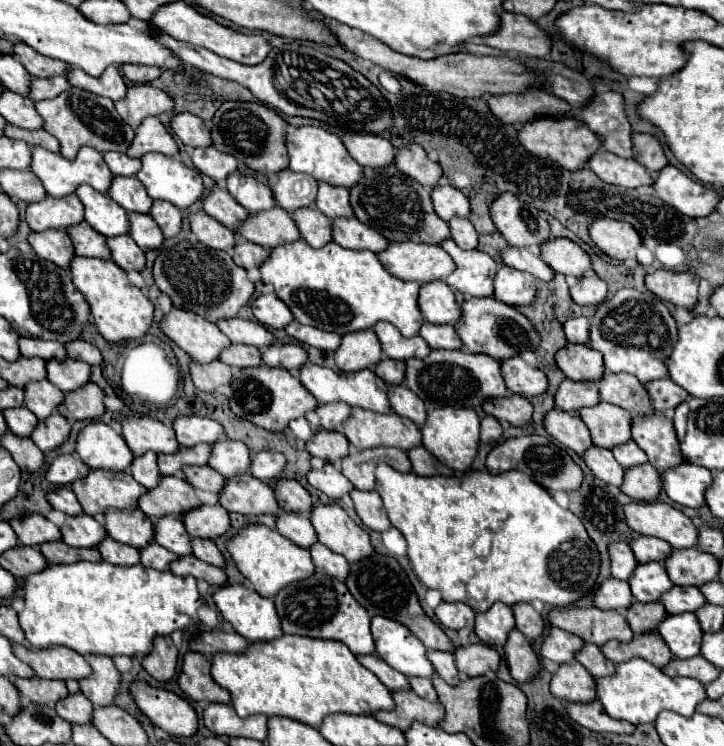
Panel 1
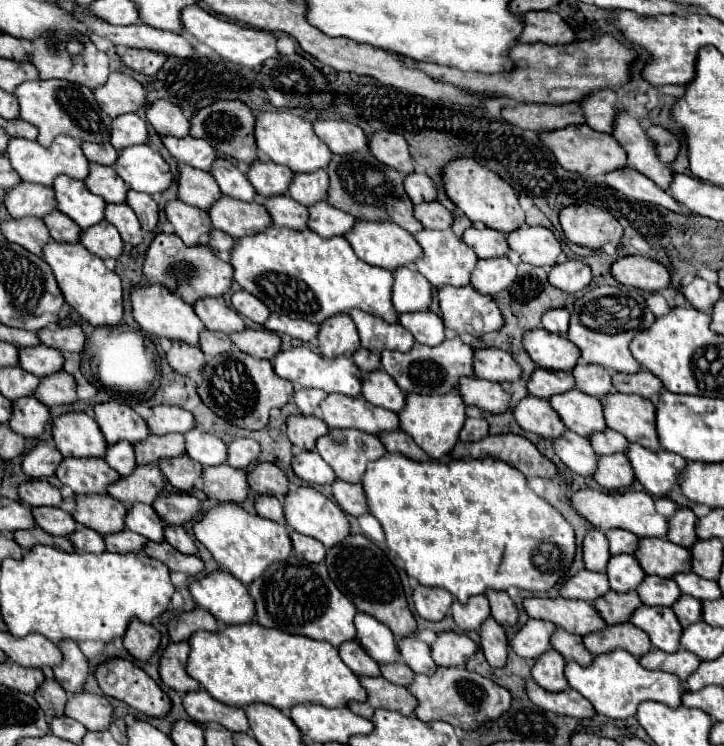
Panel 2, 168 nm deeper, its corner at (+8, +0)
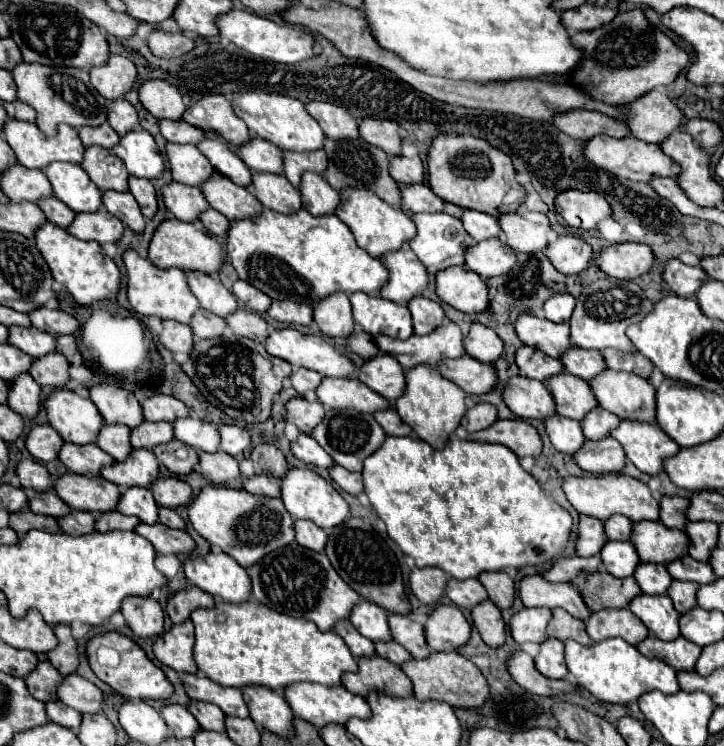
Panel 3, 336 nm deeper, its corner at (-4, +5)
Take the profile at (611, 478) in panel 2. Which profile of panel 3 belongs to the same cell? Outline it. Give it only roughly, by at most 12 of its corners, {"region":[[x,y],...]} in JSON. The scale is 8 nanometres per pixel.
{"region":[[612,436],[586,442],[572,458],[594,476],[618,474],[624,448]]}

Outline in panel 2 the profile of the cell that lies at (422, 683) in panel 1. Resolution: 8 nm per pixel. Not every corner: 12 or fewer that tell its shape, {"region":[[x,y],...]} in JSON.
{"region":[[402,663],[380,665],[382,677],[408,687],[412,669]]}

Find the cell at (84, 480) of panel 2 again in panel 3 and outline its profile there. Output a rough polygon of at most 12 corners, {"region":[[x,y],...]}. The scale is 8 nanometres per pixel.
{"region":[[64,444],[60,462],[70,472],[100,476],[116,460],[96,444]]}

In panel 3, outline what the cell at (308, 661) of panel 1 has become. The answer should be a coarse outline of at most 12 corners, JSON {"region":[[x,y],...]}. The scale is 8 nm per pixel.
{"region":[[258,602],[194,610],[194,662],[222,686],[340,686],[336,632]]}

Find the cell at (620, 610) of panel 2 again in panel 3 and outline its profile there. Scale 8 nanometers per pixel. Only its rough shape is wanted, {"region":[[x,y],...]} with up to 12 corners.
{"region":[[608,572],[572,580],[592,612],[628,608],[638,582]]}

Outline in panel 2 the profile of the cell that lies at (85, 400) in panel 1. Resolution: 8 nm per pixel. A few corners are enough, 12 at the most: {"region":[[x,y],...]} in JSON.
{"region":[[66,371],[40,377],[34,397],[48,407],[78,399]]}

